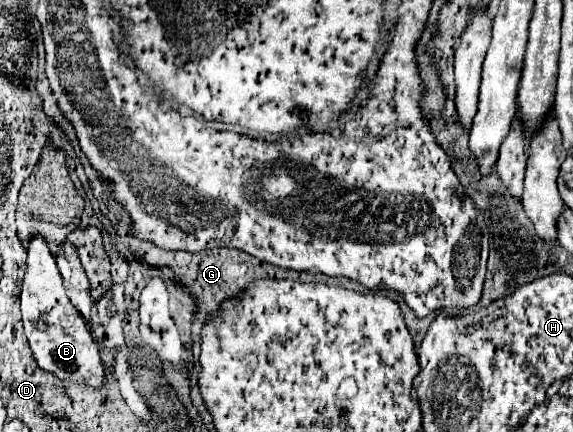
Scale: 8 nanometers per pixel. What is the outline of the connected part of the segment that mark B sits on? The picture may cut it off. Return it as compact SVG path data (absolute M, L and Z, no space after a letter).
M34 233L34 237L28 241L26 255L26 275L22 281L20 305L24 333L28 337L34 359L44 371L50 371L64 381L70 379L76 383L100 387L104 383L104 365L100 361L98 345L94 343L86 321L80 317L78 309L66 295L62 275L56 267L54 255L50 253L50 247L46 245L46 239Z

